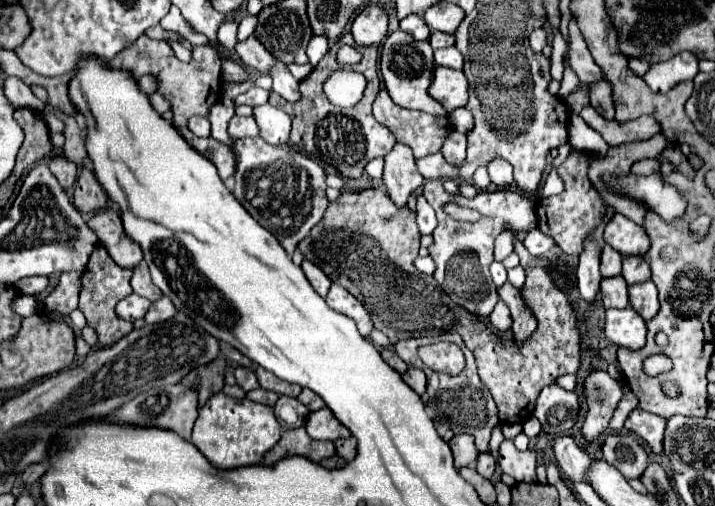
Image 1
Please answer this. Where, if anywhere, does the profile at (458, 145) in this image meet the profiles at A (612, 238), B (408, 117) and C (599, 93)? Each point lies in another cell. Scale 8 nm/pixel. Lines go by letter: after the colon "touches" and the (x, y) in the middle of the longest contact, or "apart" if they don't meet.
A: apart
B: touches (445, 139)
C: apart

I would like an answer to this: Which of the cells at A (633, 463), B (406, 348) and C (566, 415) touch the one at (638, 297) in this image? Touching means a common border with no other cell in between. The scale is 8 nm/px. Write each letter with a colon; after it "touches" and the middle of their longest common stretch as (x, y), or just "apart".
A: apart
B: apart
C: apart

